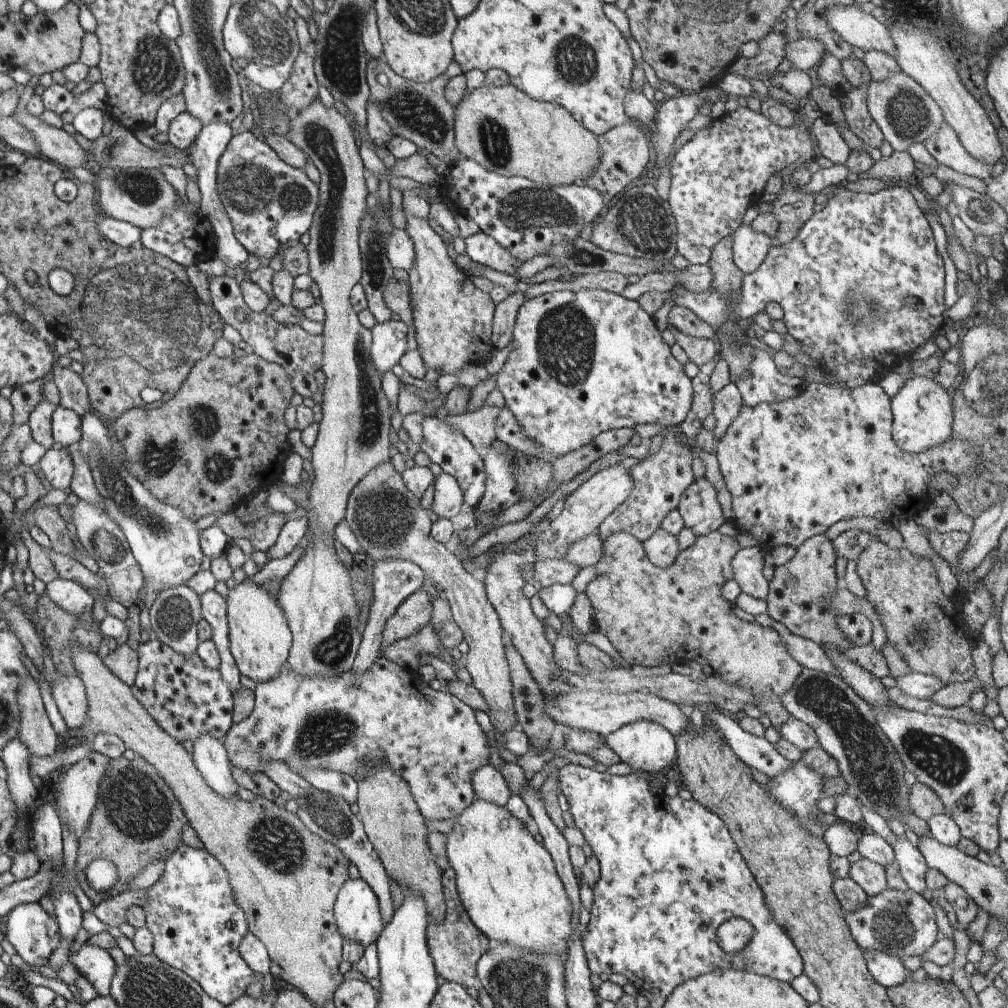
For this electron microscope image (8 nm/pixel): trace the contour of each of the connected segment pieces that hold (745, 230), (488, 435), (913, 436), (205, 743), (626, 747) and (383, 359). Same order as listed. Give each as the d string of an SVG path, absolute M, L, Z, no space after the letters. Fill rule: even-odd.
M751 224L740 225L732 234L733 261L744 275L756 272L773 246L772 239L752 230Z
M484 404L476 411L454 415L454 418L450 418L448 422L456 426L455 428L464 434L474 448L481 448L485 451L493 446L497 438L495 426L501 410L498 407Z
M913 377L908 379L898 393L891 398L893 414L892 438L907 453L921 453L940 446L951 437L954 418L953 398L934 378Z
M202 735L193 742L192 750L196 768L203 773L207 783L220 796L228 799L236 797L239 784L232 776L233 764L221 740L210 735Z
M639 720L622 725L605 738L605 743L623 761L629 770L642 771L654 777L658 773L674 771L677 760L675 738L661 724L654 721Z
M388 319L371 329L374 337L371 357L381 375L398 364L402 355L407 351L408 327L403 321Z

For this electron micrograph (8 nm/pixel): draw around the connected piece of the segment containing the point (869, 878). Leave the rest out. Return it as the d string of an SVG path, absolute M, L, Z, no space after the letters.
M859 859L849 868L849 877L866 892L868 897L879 895L887 888L885 867L868 859Z

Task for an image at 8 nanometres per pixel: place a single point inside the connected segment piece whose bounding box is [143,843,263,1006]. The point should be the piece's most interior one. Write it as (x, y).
(197, 926)

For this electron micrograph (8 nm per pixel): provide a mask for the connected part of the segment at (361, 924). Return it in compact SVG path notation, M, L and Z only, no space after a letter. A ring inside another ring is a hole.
M362 878L343 884L335 900L334 913L339 932L364 946L375 943L386 926L379 897Z

